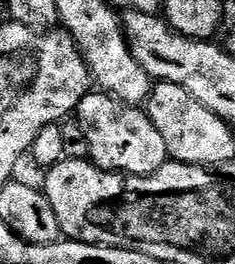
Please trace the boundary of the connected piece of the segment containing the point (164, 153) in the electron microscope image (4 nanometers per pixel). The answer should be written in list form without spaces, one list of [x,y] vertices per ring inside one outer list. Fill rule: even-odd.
[[[82,93],[75,109],[75,119],[86,137],[91,161],[102,170],[119,174],[150,174],[158,170],[170,155],[150,115],[136,105],[114,98],[112,94],[96,93]]]

